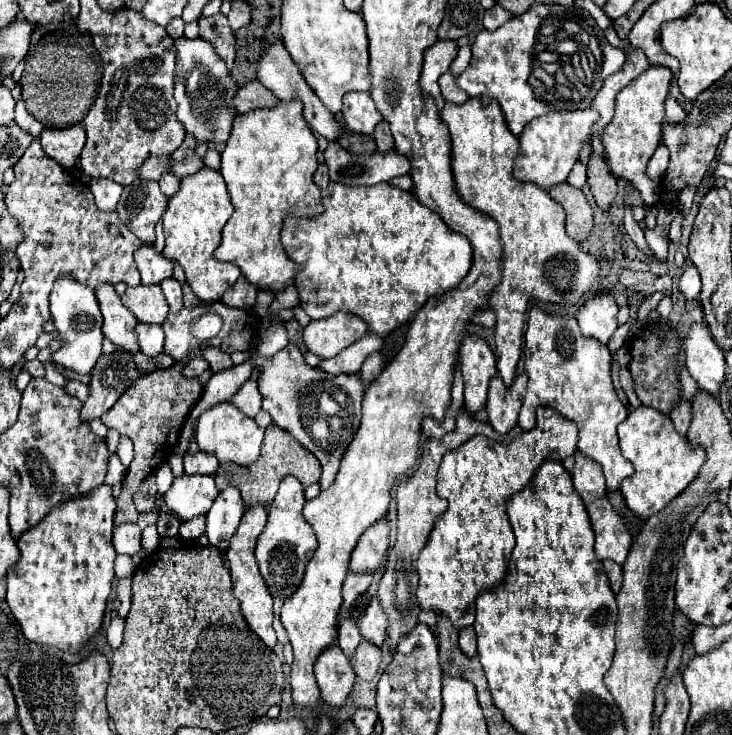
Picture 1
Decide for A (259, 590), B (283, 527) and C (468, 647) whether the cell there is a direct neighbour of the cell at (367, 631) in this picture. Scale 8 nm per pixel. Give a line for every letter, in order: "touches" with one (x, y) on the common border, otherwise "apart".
A: apart
B: apart
C: apart

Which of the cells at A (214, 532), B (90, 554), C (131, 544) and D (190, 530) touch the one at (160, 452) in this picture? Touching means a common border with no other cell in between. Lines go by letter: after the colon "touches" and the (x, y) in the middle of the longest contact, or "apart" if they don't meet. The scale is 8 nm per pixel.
A: apart
B: touches (114, 513)
C: touches (125, 522)
D: apart

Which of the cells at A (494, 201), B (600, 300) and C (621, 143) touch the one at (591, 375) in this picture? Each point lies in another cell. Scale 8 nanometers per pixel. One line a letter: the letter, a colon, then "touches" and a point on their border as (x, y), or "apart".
A: touches (523, 335)
B: touches (587, 336)
C: apart

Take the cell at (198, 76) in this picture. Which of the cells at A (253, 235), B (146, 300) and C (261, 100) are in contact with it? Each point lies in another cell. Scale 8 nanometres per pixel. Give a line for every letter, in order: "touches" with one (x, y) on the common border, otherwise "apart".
A: touches (231, 128)
B: apart
C: touches (234, 99)

